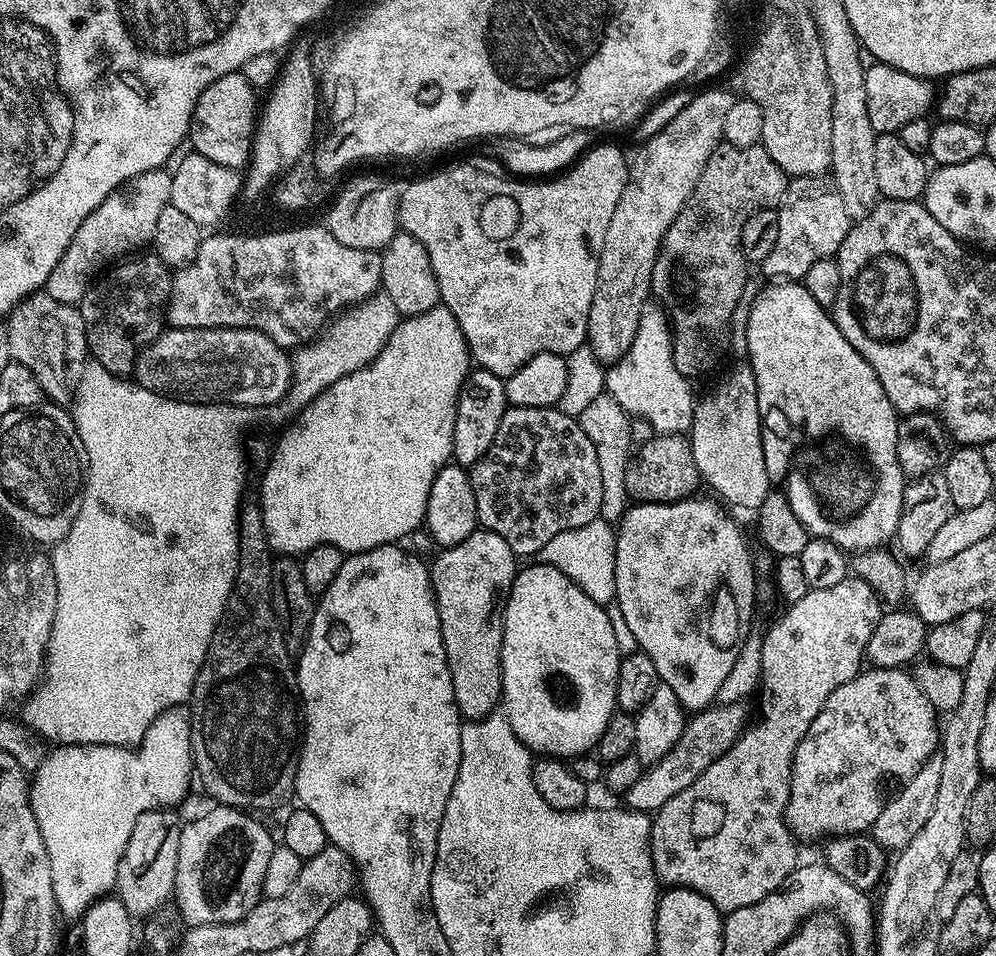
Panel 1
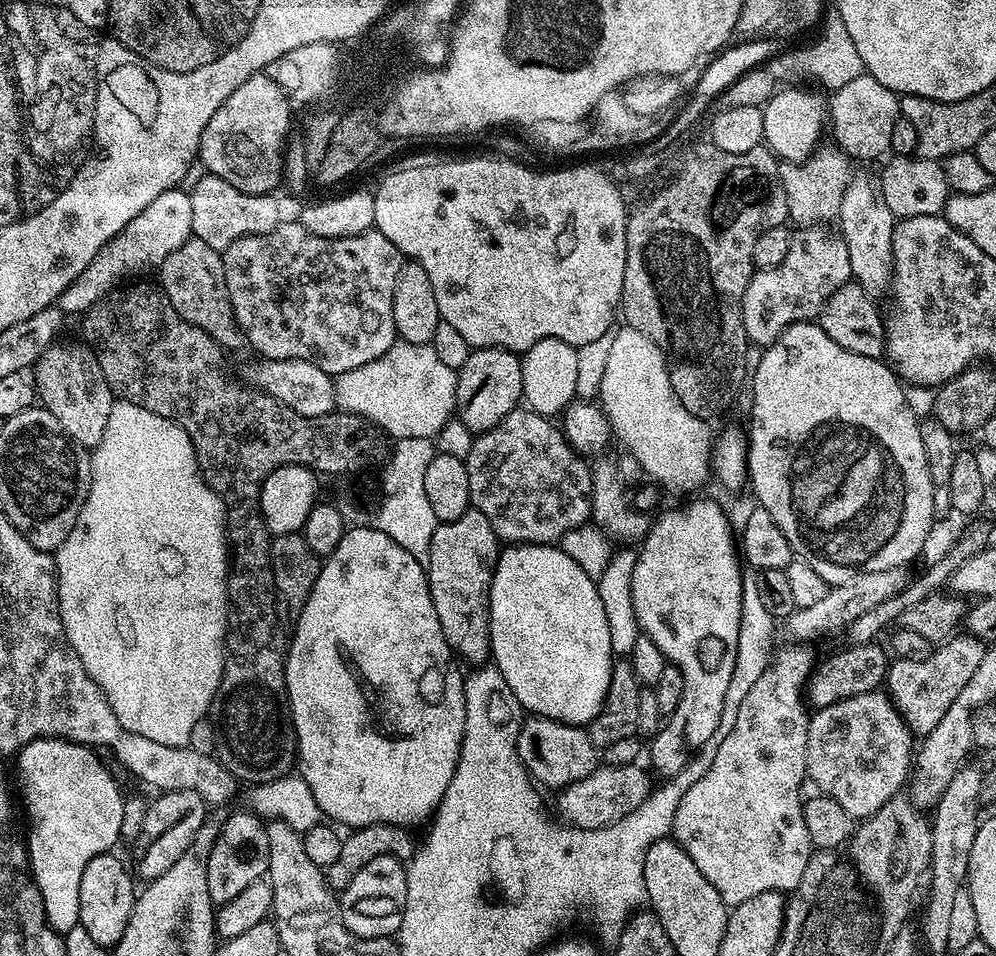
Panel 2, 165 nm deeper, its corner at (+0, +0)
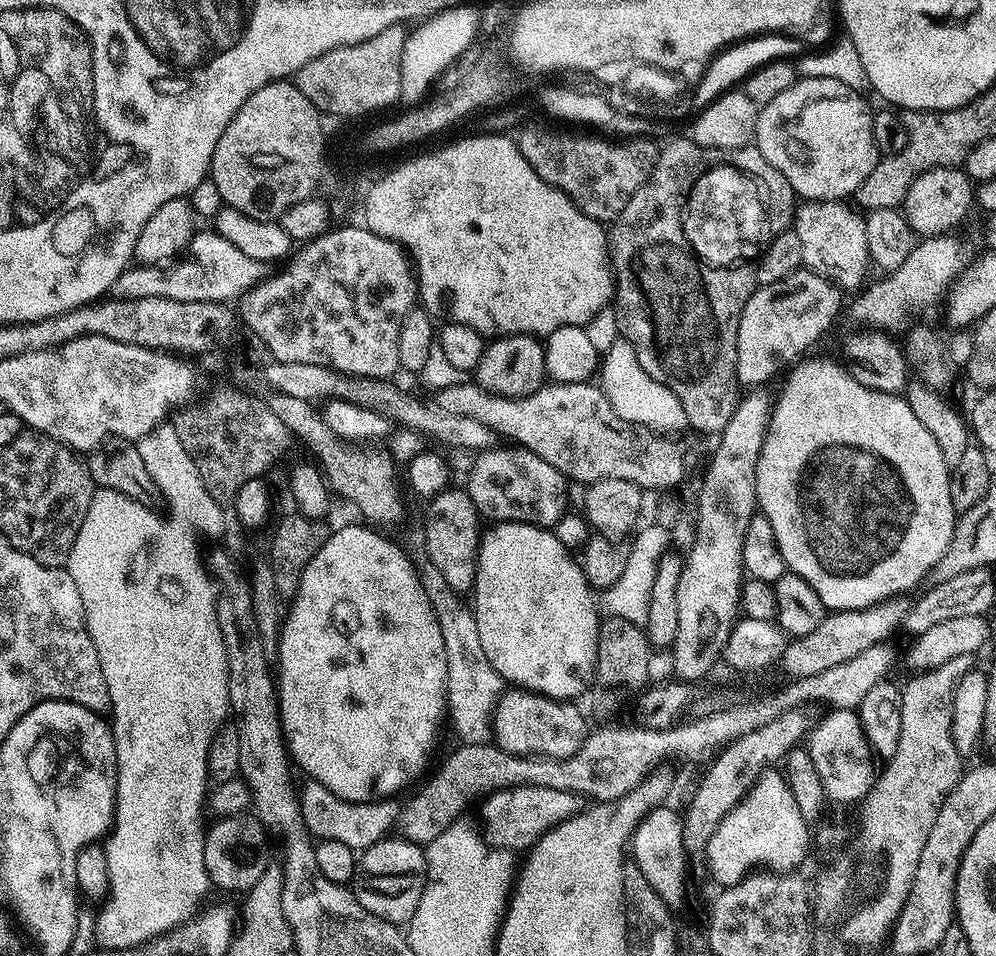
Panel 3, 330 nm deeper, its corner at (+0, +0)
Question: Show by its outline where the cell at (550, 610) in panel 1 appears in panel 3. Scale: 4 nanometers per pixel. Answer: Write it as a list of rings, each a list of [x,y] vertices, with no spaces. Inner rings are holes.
[[[493,523],[492,528],[483,533],[480,538],[480,549],[476,555],[476,583],[474,585],[474,611],[478,622],[478,642],[482,642],[482,650],[486,650],[486,658],[490,658],[490,666],[500,675],[501,680],[517,688],[527,688],[530,692],[537,692],[548,696],[552,700],[571,701],[584,687],[589,687],[594,676],[596,666],[596,643],[600,633],[602,616],[598,611],[598,600],[594,595],[594,588],[589,584],[583,567],[572,561],[573,553],[562,542],[558,542],[555,531],[547,528],[535,528],[532,524],[502,524]]]

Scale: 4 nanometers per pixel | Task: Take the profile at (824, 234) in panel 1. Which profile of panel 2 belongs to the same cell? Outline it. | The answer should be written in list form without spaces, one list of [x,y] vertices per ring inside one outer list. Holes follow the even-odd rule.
[[[820,226],[801,227],[792,237],[786,258],[782,258],[778,266],[753,271],[742,298],[742,322],[749,345],[767,346],[792,324],[815,321],[830,294],[852,280],[850,254],[844,237],[827,236],[824,231]]]

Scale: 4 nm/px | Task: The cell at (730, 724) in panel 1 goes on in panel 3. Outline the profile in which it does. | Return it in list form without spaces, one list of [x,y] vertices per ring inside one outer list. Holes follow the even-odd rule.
[[[529,784],[497,790],[491,793],[483,804],[483,831],[499,847],[507,848],[516,854],[531,849],[532,845],[537,844],[549,830],[566,822],[582,808],[581,797],[574,792],[550,790],[550,786],[530,786]]]

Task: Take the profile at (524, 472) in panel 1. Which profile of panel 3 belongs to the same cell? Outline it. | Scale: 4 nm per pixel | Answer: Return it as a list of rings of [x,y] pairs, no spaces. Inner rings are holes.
[[[493,446],[475,453],[472,469],[468,472],[466,491],[474,502],[477,512],[488,522],[502,524],[532,524],[535,528],[555,529],[556,524],[564,517],[568,504],[569,481],[550,462],[542,462],[538,454],[528,448],[519,446]]]

